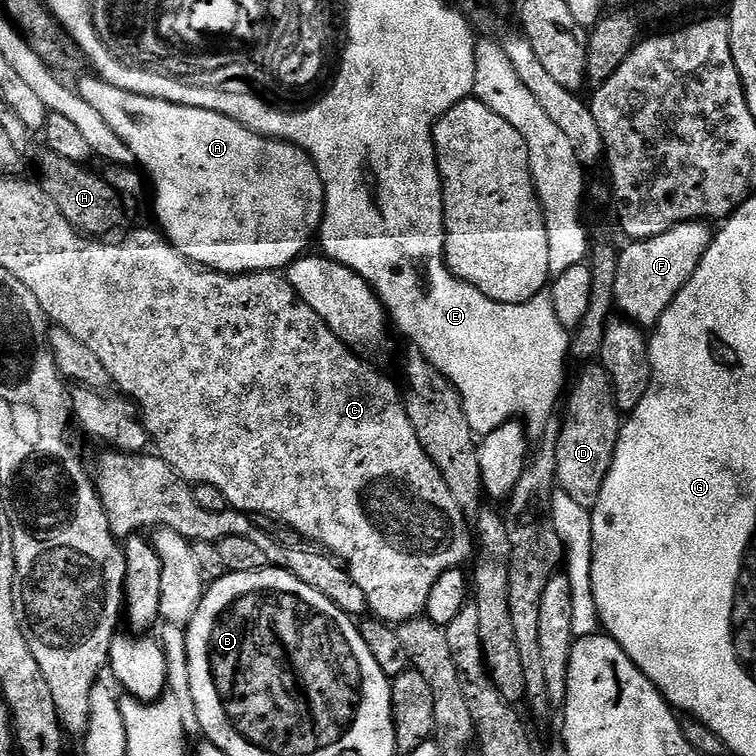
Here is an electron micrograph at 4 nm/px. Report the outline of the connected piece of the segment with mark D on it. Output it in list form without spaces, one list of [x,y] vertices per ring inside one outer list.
[[[592,362],[580,372],[576,385],[566,396],[568,409],[562,415],[560,437],[556,443],[556,484],[578,506],[589,510],[596,507],[598,494],[612,465],[614,450],[622,427],[622,413],[612,393],[612,379],[599,363]]]

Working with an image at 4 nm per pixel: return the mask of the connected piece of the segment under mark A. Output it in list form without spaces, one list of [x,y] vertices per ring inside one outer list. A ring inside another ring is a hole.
[[[95,74],[82,77],[80,84],[78,83],[78,91],[82,98],[86,98],[86,102],[90,102],[90,106],[94,106],[94,110],[98,110],[98,114],[102,114],[110,122],[110,128],[130,146],[130,150],[136,156],[136,164],[146,173],[147,179],[149,181],[152,179],[152,184],[156,187],[156,216],[161,224],[159,227],[166,233],[169,242],[187,260],[201,264],[204,268],[213,268],[216,272],[228,272],[231,276],[240,276],[244,272],[280,272],[309,251],[308,243],[311,240],[313,243],[320,221],[324,219],[324,183],[312,159],[297,144],[289,144],[287,140],[272,140],[269,136],[260,136],[259,133],[250,130],[234,118],[228,118],[214,110],[182,106],[174,102],[134,94],[118,86],[110,86]]]

